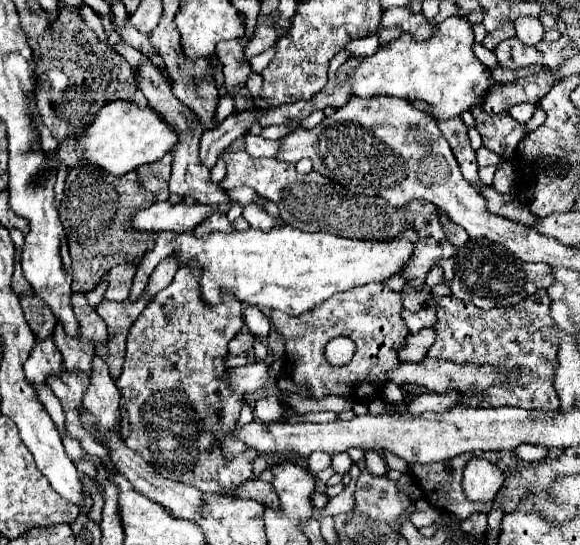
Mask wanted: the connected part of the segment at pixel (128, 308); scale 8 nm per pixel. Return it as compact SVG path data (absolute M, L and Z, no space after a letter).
M140 297L134 303L118 303L118 301L102 301L96 305L96 313L106 321L108 325L108 343L96 345L96 353L104 357L104 361L110 367L110 373L114 379L120 377L120 367L124 363L124 351L126 351L126 337L128 329L136 317L144 311L146 306L153 300L153 297Z

